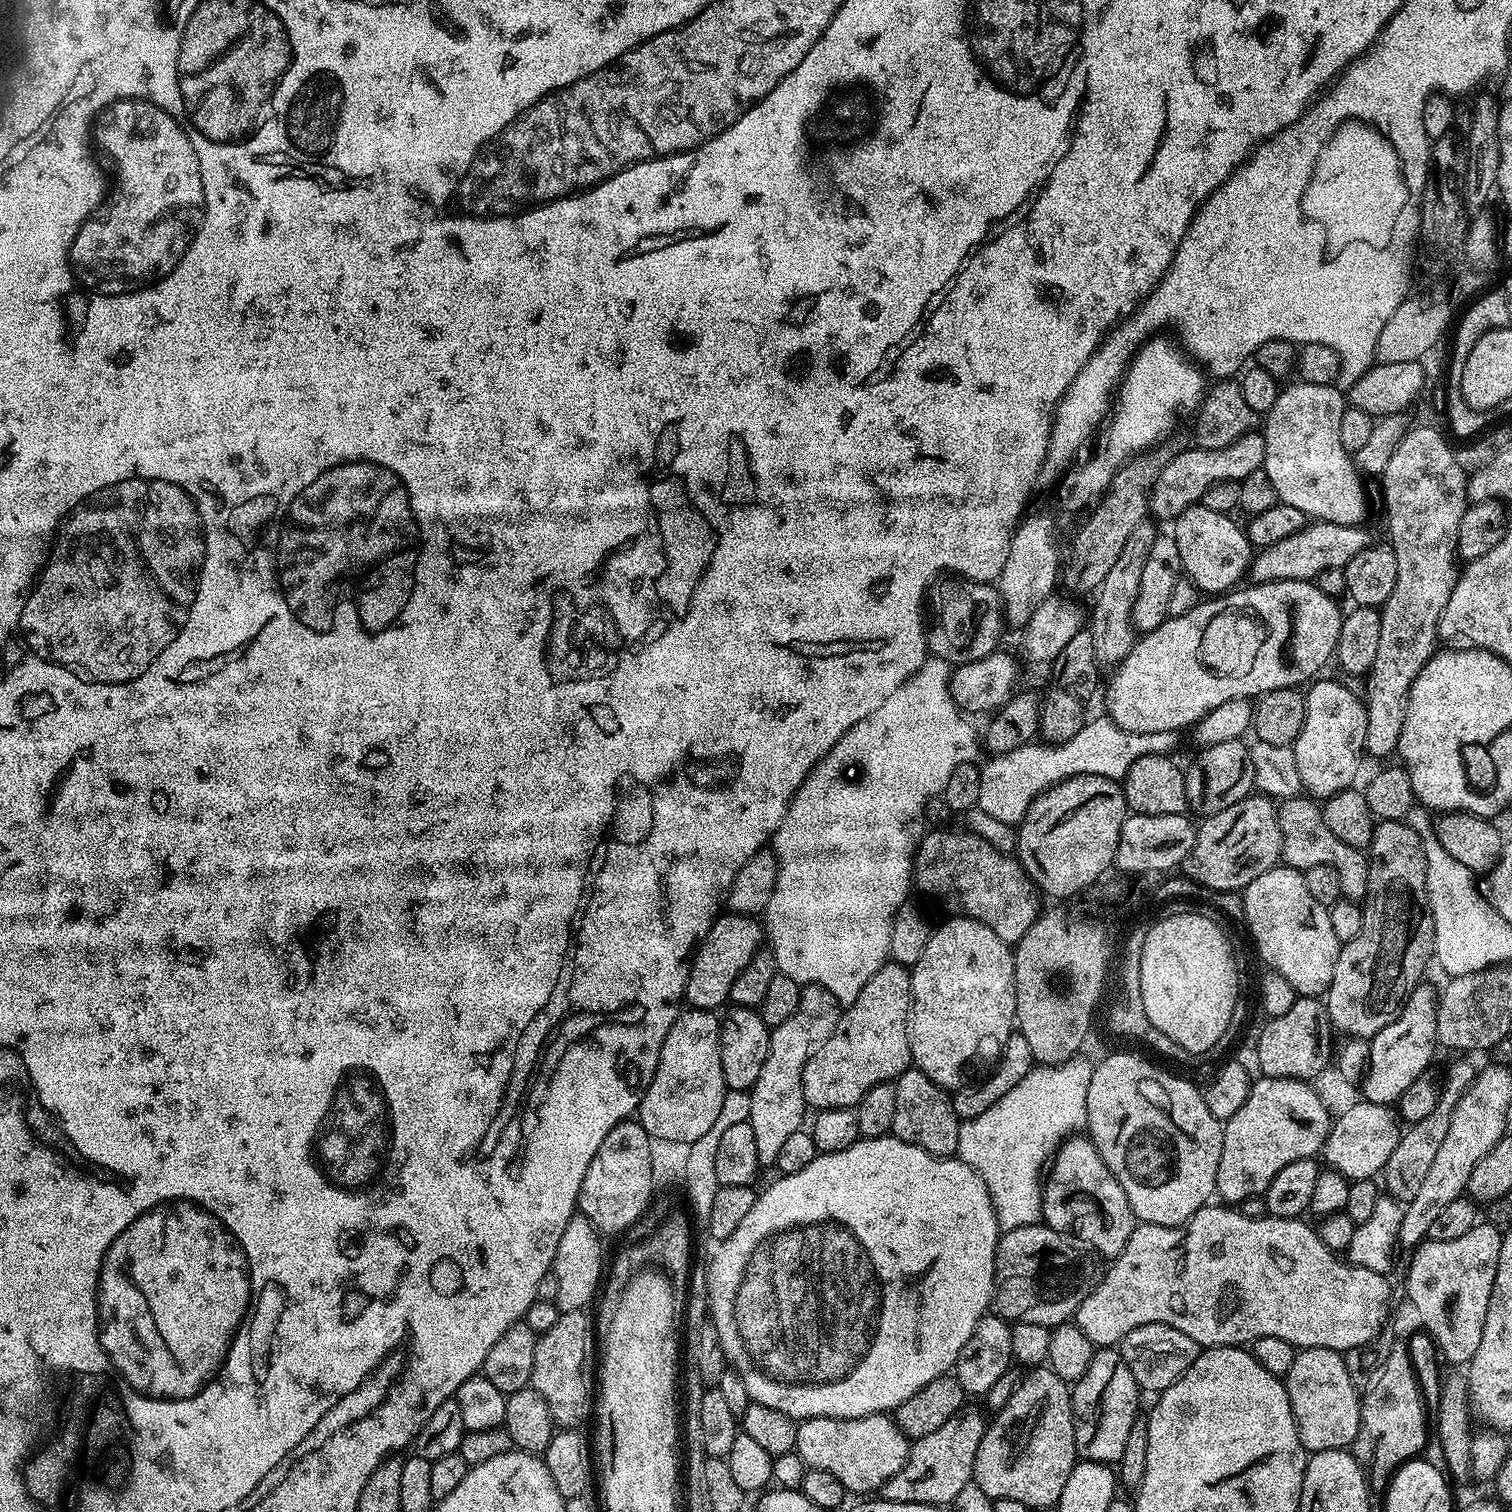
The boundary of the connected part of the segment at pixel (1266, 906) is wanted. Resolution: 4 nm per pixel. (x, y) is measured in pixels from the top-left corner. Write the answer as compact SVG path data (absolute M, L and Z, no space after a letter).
M1277 866L1266 870L1266 874L1258 874L1258 878L1254 878L1254 882L1250 882L1242 890L1242 920L1248 923L1248 932L1252 935L1261 958L1268 963L1267 967L1273 972L1282 974L1282 978L1286 978L1286 982L1294 986L1297 997L1320 998L1327 993L1334 974L1334 962L1338 962L1342 941L1330 927L1328 909L1310 895L1301 869Z

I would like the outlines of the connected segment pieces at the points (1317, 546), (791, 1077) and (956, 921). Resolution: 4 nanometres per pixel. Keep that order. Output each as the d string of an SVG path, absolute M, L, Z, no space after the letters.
M1308 522L1296 534L1274 542L1272 546L1259 549L1250 565L1251 579L1258 584L1269 584L1275 580L1311 580L1327 568L1343 568L1354 554L1367 548L1370 543L1367 527L1334 522Z
M800 1016L800 1020L786 1018L782 1024L784 1032L771 1029L766 1061L758 1074L758 1081L749 1089L751 1102L748 1123L754 1131L754 1142L757 1143L758 1158L762 1166L773 1165L786 1139L803 1127L808 1107L802 1090L802 1074L816 1045L813 1040L796 1040L796 1036L808 1036L812 1028L820 1032L820 1016L816 1016L816 1024L812 1024L812 1016Z
M952 916L941 926L933 931L926 942L926 950L918 958L918 962L911 965L912 974L912 1011L908 1018L908 1045L912 1051L912 1064L920 1069L926 1078L930 1078L939 1088L945 1090L959 1090L973 1082L979 1081L1000 1059L1000 1046L1014 1030L1016 1022L1016 987L1014 986L1014 962L1016 961L1013 949L990 926L979 924L968 916Z

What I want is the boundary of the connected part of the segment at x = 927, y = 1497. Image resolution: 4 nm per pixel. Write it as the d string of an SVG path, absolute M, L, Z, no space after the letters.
M968 1411L956 1412L950 1422L926 1434L926 1438L911 1441L902 1470L898 1470L894 1478L890 1478L878 1489L879 1495L890 1502L951 1505L958 1494L962 1494L962 1486L973 1483L974 1458L978 1454L978 1442L982 1442L986 1427L986 1420L978 1413Z

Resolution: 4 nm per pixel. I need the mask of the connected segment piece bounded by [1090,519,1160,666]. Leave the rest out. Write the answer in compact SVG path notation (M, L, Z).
M1144 520L1138 524L1137 529L1129 535L1122 553L1117 562L1114 562L1114 570L1106 574L1106 578L1095 589L1096 605L1090 612L1090 631L1094 638L1094 650L1096 659L1104 666L1115 666L1123 660L1125 654L1132 649L1134 643L1134 629L1132 627L1132 610L1134 598L1138 596L1138 585L1142 583L1142 570L1149 559L1150 549L1154 546L1160 535L1159 525L1152 520Z

